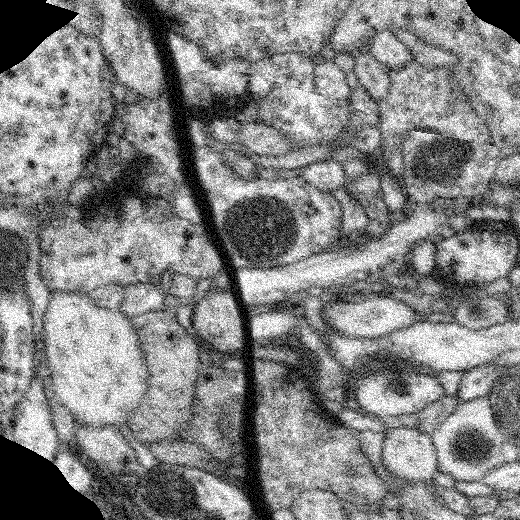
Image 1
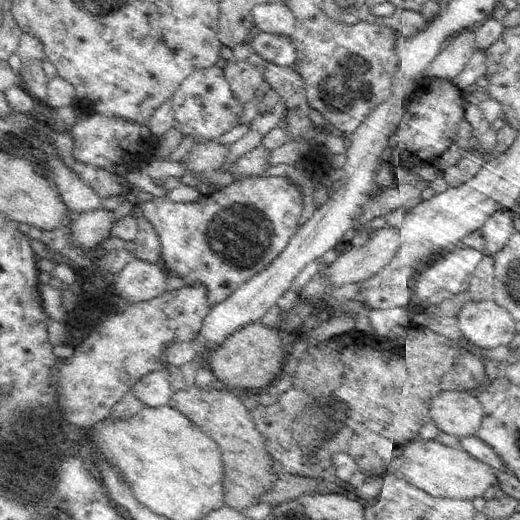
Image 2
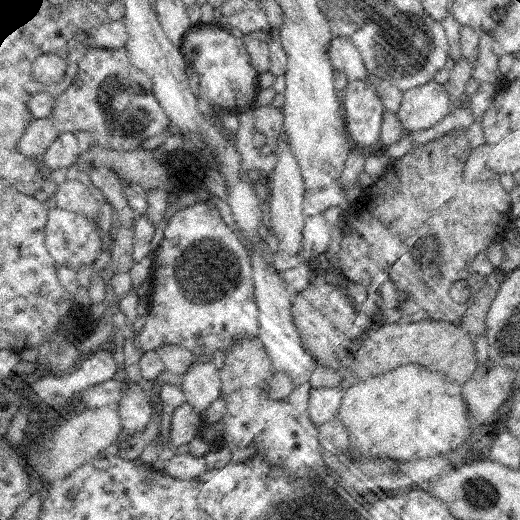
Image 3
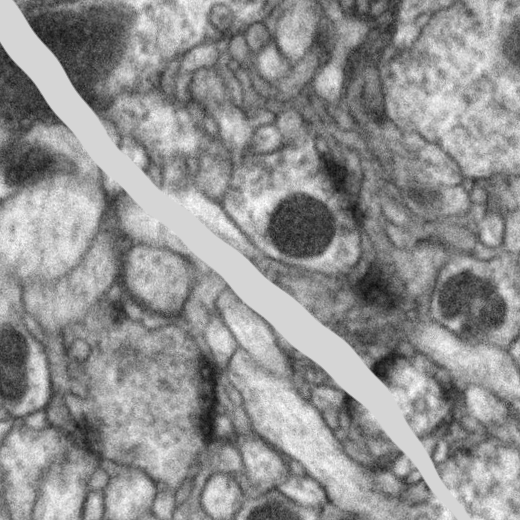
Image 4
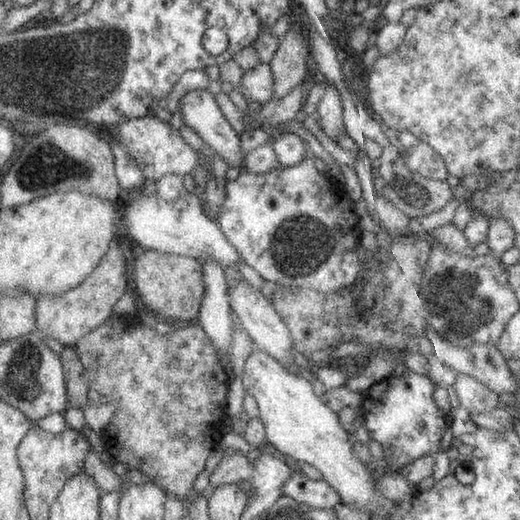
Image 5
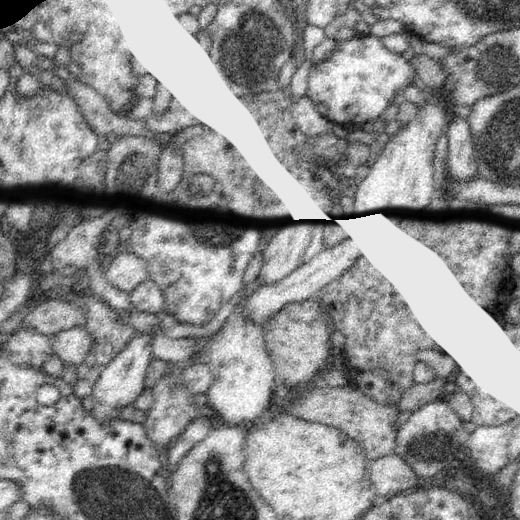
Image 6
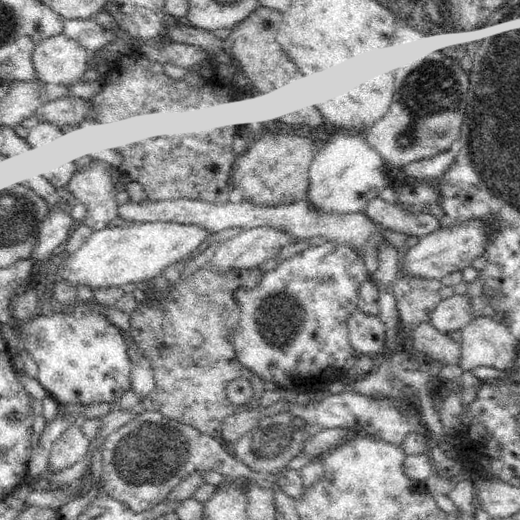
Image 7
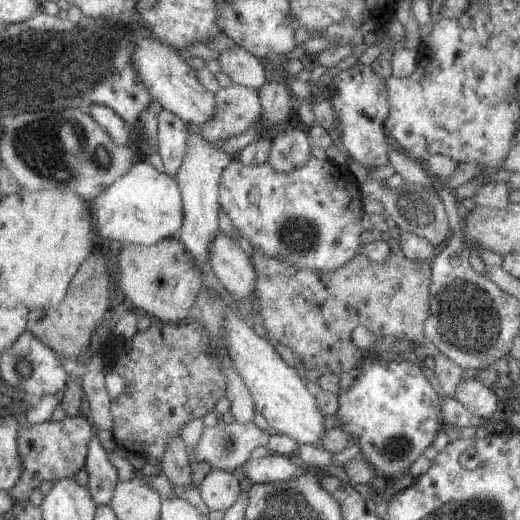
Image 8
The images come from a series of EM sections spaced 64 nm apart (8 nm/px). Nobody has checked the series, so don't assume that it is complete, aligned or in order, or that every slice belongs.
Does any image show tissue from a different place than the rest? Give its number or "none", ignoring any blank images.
none

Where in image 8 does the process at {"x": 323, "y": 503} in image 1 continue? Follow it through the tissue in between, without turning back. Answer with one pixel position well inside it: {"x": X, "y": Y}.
{"x": 138, "y": 507}

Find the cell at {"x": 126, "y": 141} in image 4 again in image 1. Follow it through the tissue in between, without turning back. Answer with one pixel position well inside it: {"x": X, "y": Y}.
{"x": 139, "y": 298}

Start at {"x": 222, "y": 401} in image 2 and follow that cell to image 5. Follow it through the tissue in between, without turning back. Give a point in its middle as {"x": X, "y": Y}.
{"x": 67, "y": 319}

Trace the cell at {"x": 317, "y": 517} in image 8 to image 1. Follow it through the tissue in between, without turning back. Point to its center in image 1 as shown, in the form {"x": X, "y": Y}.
{"x": 471, "y": 442}

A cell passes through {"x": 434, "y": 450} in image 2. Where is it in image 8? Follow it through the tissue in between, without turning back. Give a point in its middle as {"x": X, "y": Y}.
{"x": 69, "y": 511}

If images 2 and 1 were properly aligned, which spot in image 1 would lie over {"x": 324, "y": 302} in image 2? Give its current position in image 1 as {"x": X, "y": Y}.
{"x": 296, "y": 328}

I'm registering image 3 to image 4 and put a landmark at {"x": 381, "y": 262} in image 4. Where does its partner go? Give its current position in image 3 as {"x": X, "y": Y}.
{"x": 169, "y": 193}

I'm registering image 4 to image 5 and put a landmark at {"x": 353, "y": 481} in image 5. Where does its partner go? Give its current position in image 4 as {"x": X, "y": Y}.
{"x": 339, "y": 476}

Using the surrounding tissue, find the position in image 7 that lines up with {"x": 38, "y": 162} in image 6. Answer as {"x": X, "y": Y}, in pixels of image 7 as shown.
{"x": 329, "y": 518}

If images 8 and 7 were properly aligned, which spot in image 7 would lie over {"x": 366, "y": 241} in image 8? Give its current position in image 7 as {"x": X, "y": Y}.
{"x": 253, "y": 384}

